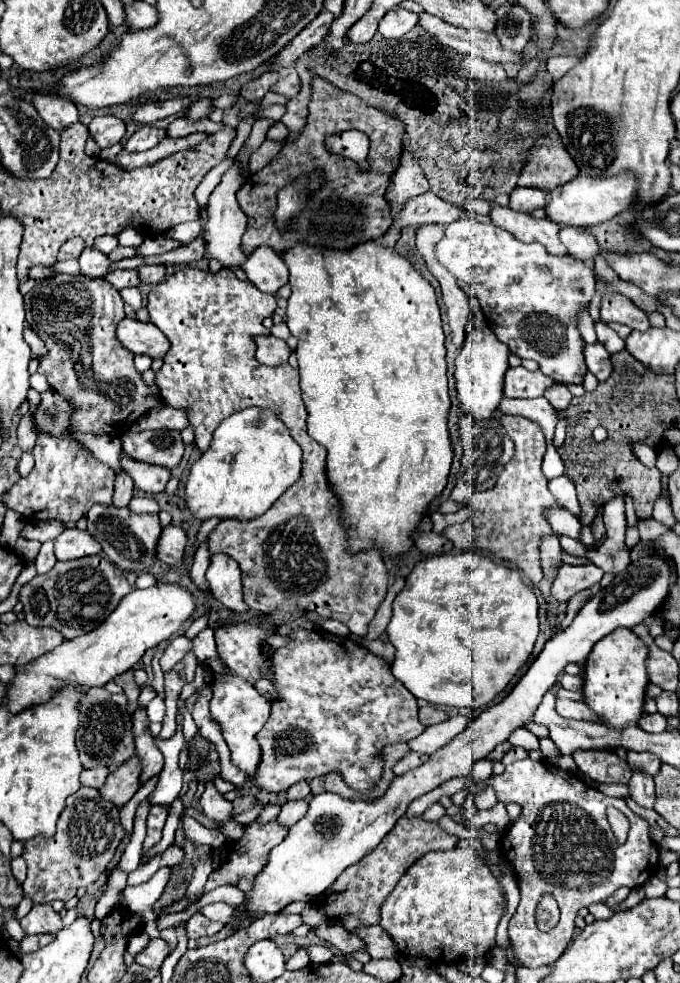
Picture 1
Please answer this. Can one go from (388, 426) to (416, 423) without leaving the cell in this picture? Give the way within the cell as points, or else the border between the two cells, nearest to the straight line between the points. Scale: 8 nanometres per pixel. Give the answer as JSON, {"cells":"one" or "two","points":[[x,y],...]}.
{"cells":"one","points":[[403,427]]}

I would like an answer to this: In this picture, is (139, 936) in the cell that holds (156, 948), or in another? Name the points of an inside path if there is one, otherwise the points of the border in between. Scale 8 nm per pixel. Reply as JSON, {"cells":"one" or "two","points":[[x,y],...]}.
{"cells":"two","points":[[134,956],[138,952],[141,952],[147,946],[147,943],[150,939]]}

